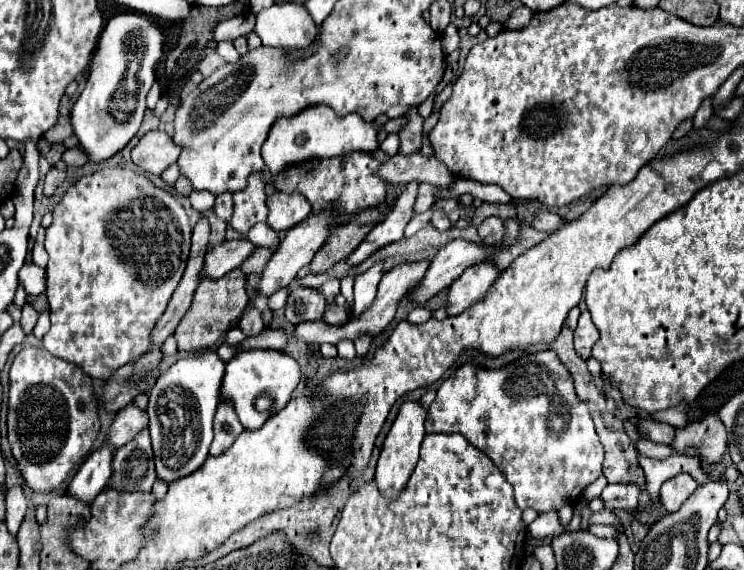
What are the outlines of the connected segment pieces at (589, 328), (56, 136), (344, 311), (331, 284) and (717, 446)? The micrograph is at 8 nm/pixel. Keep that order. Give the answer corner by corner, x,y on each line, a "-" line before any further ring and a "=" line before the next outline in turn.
581,311
579,317
579,325
575,329
575,351
579,353
581,359
589,359
591,355
591,347
593,343
599,339
599,331
591,321
591,313
589,311
=
65,95
61,99
61,105
59,105
59,121
43,135
43,139
49,141
49,143
63,143
67,137
71,137
71,133
73,133
73,127
71,127
69,97
=
335,305
335,307
327,307
323,319
325,319
327,323
331,323
331,325
343,325
343,323
349,321
349,317
351,317
351,309
349,309
349,307
339,307
339,305
=
337,279
325,281
323,287
321,287
321,293
325,295
325,299
327,299
329,305
335,305
333,301
335,301
335,295
339,295
339,281
337,281
=
707,415
705,419
689,423
685,429
677,431
673,449
683,451
691,445
697,445
701,449
699,453
701,461
709,465
721,461
727,447
727,437
725,437
725,427
717,415

